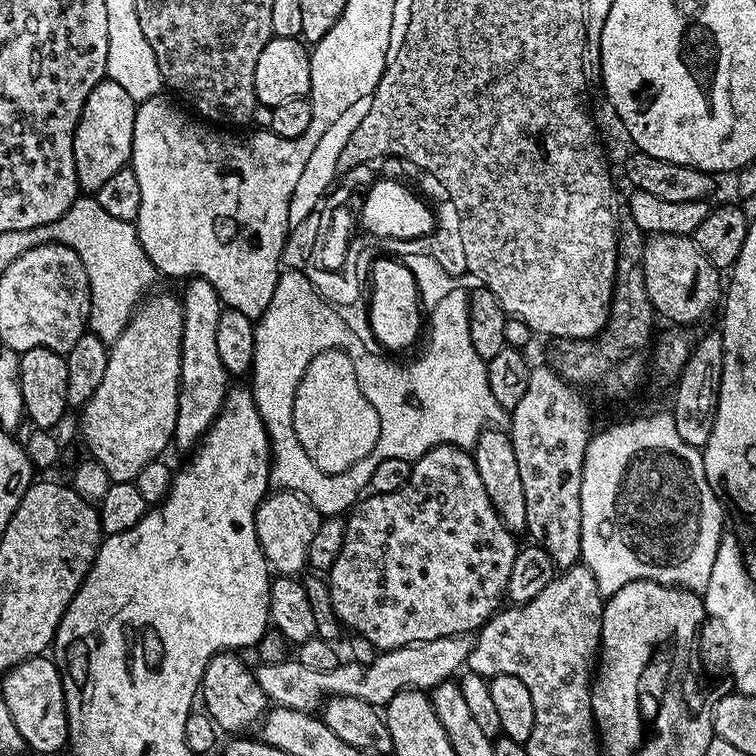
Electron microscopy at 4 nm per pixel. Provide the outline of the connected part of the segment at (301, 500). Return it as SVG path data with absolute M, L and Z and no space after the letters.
M276 490L260 503L256 511L258 542L269 565L279 575L296 576L305 571L310 542L314 539L321 519L320 511L307 498L298 495L297 492Z

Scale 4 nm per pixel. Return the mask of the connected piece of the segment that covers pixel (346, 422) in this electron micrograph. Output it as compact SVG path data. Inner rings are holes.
M324 349L318 355L313 358L310 363L308 363L307 370L303 374L303 378L299 383L298 390L294 394L294 426L296 435L298 435L298 440L302 444L302 448L306 450L306 454L310 456L310 460L314 461L316 468L322 470L323 473L342 473L346 469L355 467L358 461L369 459L377 449L381 434L381 418L380 412L374 410L374 406L365 397L363 389L358 386L357 374L356 374L356 363L355 359L350 355L345 349Z

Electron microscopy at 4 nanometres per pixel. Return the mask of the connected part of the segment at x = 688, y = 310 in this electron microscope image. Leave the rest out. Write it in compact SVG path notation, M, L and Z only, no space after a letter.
M652 236L644 246L644 273L646 274L646 294L650 298L653 309L655 309L659 315L661 312L666 319L673 320L673 322L676 323L673 325L676 326L688 326L684 324L692 324L695 320L702 319L715 304L717 307L718 301L722 296L722 280L720 284L720 276L722 276L721 269L714 267L710 262L710 258L706 258L706 254L702 254L702 250L698 250L698 246L691 236Z

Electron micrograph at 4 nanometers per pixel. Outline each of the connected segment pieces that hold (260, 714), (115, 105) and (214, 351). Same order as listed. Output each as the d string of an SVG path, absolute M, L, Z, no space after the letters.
M230 651L220 652L210 658L200 683L199 695L202 697L203 711L208 713L221 733L244 734L248 732L247 728L255 729L270 707L267 694L256 681L255 671L251 667L248 669L240 656L243 655Z
M107 78L102 79L98 82L98 86L94 86L94 90L90 90L90 94L82 106L80 121L76 127L76 133L74 134L74 166L76 167L76 183L85 193L94 194L113 176L113 174L118 174L118 170L129 167L132 159L132 143L134 142L134 118L136 117L136 106L137 101L132 100L130 94L126 94L126 90L122 90L122 86L118 86L118 82L114 82L113 80Z
M199 278L187 281L184 296L179 297L182 306L182 346L180 347L180 389L178 390L178 418L174 422L172 444L178 451L188 454L200 443L210 426L218 418L222 410L222 402L230 387L230 377L226 366L222 366L222 357L218 354L218 318L222 307L218 298L218 290L210 286L210 282Z

